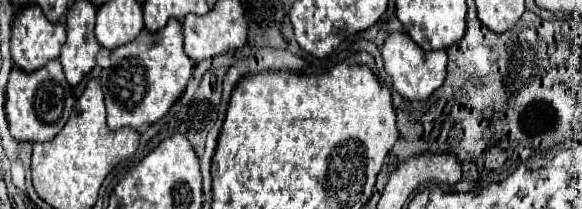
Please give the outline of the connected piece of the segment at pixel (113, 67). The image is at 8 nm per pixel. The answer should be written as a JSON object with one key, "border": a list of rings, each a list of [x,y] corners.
{"border":[[[170,20],[164,30],[144,30],[136,40],[110,52],[108,66],[102,68],[100,84],[106,100],[106,120],[116,128],[142,128],[158,122],[186,90],[194,62],[182,50],[182,26]]]}

